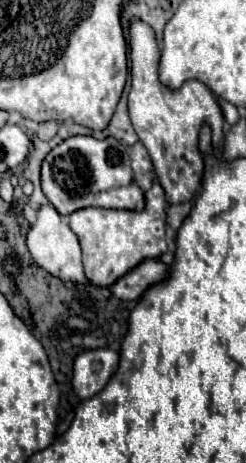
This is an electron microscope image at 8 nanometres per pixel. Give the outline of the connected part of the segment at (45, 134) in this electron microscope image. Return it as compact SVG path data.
M47 120L47 122L37 124L37 134L43 140L51 140L57 134L57 130L59 130L59 122L55 122L55 120Z

